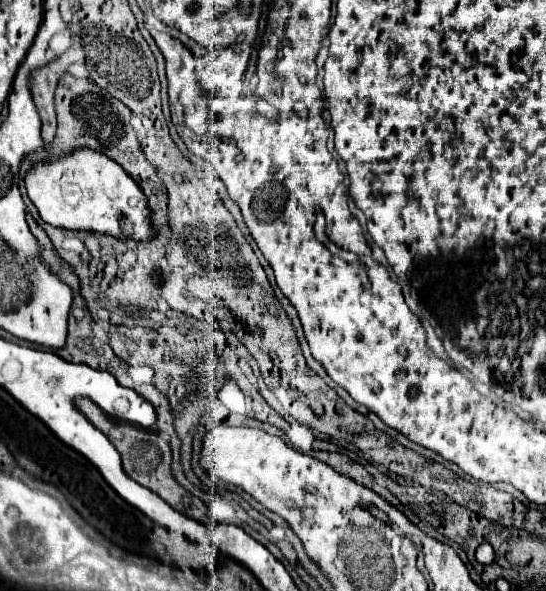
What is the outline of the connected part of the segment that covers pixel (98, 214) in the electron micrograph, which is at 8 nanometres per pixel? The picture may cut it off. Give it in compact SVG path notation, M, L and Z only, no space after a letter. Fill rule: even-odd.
M80 149L54 163L36 165L34 171L26 175L26 189L40 217L54 227L106 233L116 239L132 239L138 243L152 243L158 235L154 211L140 185L136 185L116 161L98 151Z

